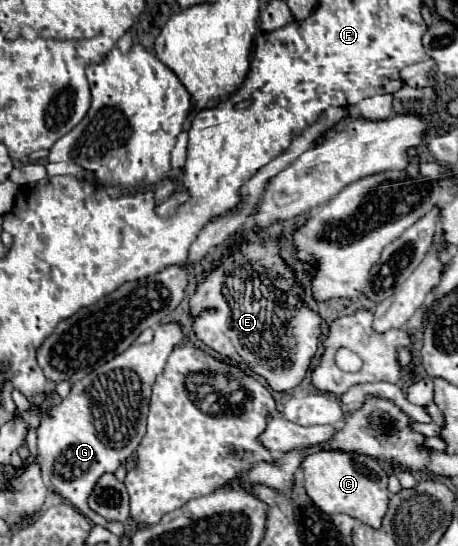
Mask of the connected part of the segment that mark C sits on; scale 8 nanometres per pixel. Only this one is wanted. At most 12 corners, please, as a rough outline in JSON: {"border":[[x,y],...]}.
{"border":[[366,455],[304,459],[308,497],[378,529],[388,473]]}

